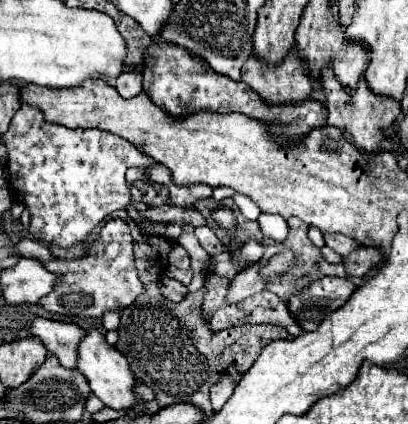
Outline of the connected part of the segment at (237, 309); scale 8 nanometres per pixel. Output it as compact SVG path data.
M210 273L210 275L206 276L203 286L205 287L205 296L202 303L202 311L210 313L210 329L212 331L222 331L222 329L236 327L236 325L262 325L264 323L264 325L280 325L294 337L298 337L302 333L302 329L290 317L290 313L286 309L286 303L274 293L262 291L262 293L250 297L250 299L244 299L244 301L232 305L226 299L226 293L228 293L228 287L230 287L230 281L226 277Z

